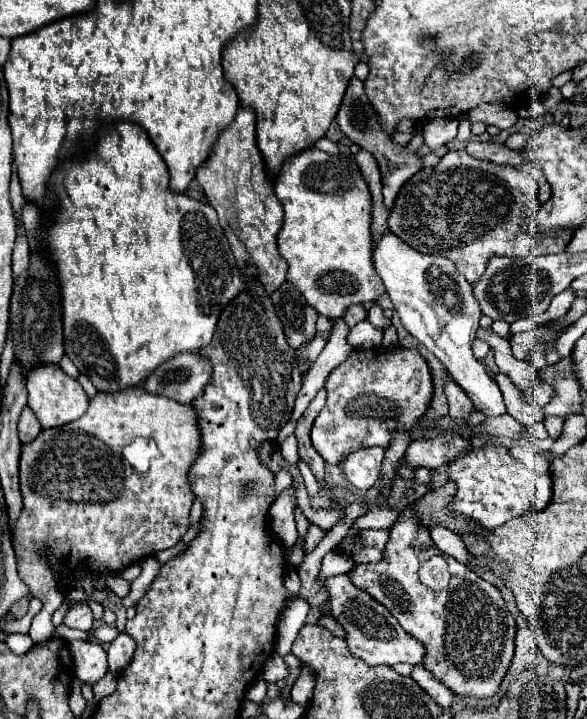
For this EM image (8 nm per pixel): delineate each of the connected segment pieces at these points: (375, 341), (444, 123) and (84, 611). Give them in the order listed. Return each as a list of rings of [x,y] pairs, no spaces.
[[[361,320],[359,324],[355,324],[349,332],[349,342],[353,344],[353,348],[357,350],[369,350],[369,348],[379,348],[383,342],[383,332],[379,328],[375,328],[373,324],[369,324],[369,320]]]
[[[443,118],[443,120],[429,120],[423,126],[423,134],[425,134],[425,144],[429,148],[437,148],[441,144],[449,144],[451,140],[455,140],[457,136],[457,128],[459,128],[459,120],[457,118]]]
[[[73,604],[73,608],[65,614],[63,624],[69,628],[79,628],[79,630],[91,630],[93,624],[93,614],[87,604]]]

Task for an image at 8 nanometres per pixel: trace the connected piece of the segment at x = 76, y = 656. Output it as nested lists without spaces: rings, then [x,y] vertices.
[[[71,640],[69,652],[73,656],[75,676],[79,680],[83,680],[85,684],[93,686],[107,672],[107,654],[99,644],[83,642],[83,640]]]

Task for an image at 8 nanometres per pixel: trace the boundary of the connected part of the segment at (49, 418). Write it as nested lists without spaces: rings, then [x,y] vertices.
[[[41,366],[41,370],[29,370],[27,392],[29,392],[29,408],[35,412],[43,428],[55,428],[55,426],[69,424],[87,412],[89,398],[85,390],[81,388],[77,380],[69,378],[59,366]]]

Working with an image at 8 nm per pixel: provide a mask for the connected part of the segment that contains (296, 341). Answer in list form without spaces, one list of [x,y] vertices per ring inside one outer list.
[[[291,282],[273,292],[271,302],[293,348],[301,348],[307,340],[313,340],[317,310],[307,304],[307,300]]]

